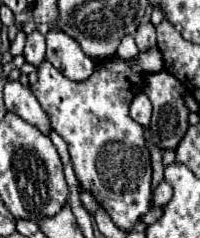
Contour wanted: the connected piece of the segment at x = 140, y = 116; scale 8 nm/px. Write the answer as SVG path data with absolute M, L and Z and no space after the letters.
M138 93L130 105L130 117L140 123L142 127L148 127L150 123L150 115L152 115L152 103L144 93Z

